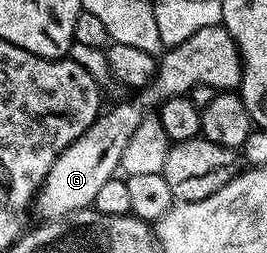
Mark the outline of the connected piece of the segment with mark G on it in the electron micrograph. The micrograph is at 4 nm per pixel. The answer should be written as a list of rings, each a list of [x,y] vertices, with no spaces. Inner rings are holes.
[[[222,25],[204,27],[179,45],[167,48],[161,54],[154,70],[154,78],[137,94],[138,101],[122,101],[99,116],[98,120],[80,135],[52,163],[46,181],[38,190],[33,202],[33,212],[38,212],[43,222],[56,221],[80,209],[93,206],[100,186],[116,176],[121,157],[129,140],[144,118],[142,105],[157,107],[170,97],[189,94],[197,84],[208,84],[217,91],[234,91],[242,83],[242,57],[232,35]],[[142,104],[142,105],[141,105]],[[107,112],[107,113],[106,113]]]

